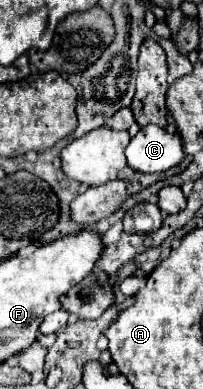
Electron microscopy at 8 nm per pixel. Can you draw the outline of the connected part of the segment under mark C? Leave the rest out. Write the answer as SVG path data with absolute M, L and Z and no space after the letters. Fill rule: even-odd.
M158 125L142 127L126 147L126 161L138 173L160 173L184 159L178 133L168 133Z

